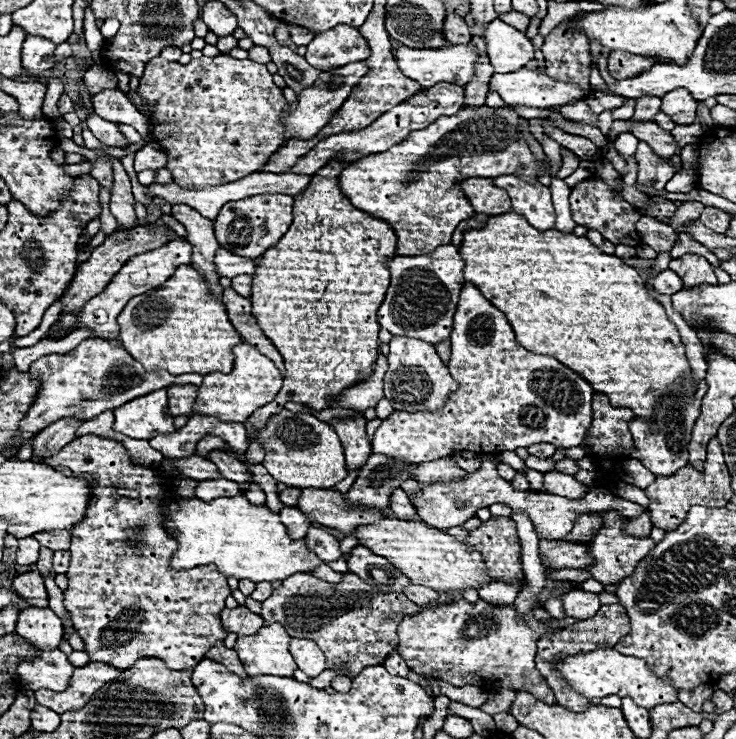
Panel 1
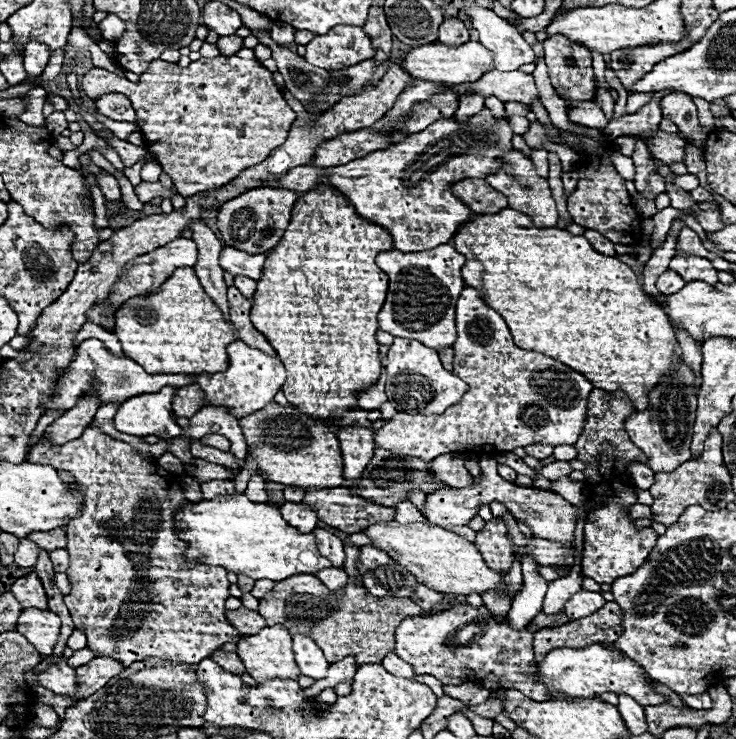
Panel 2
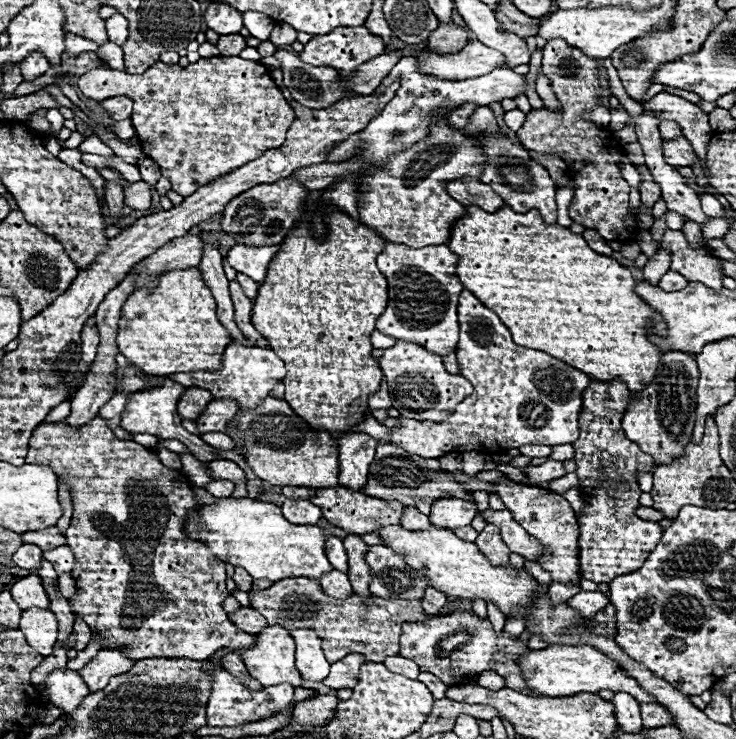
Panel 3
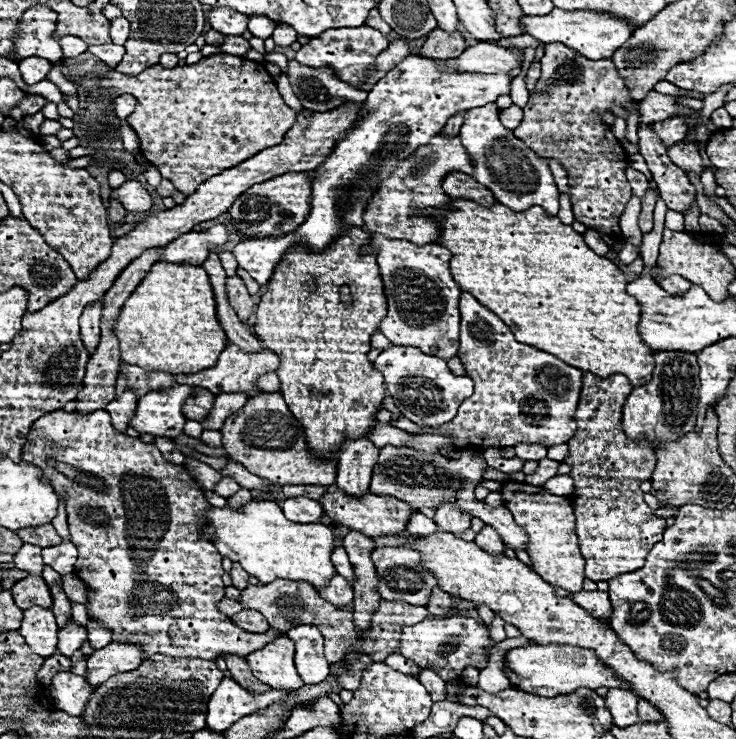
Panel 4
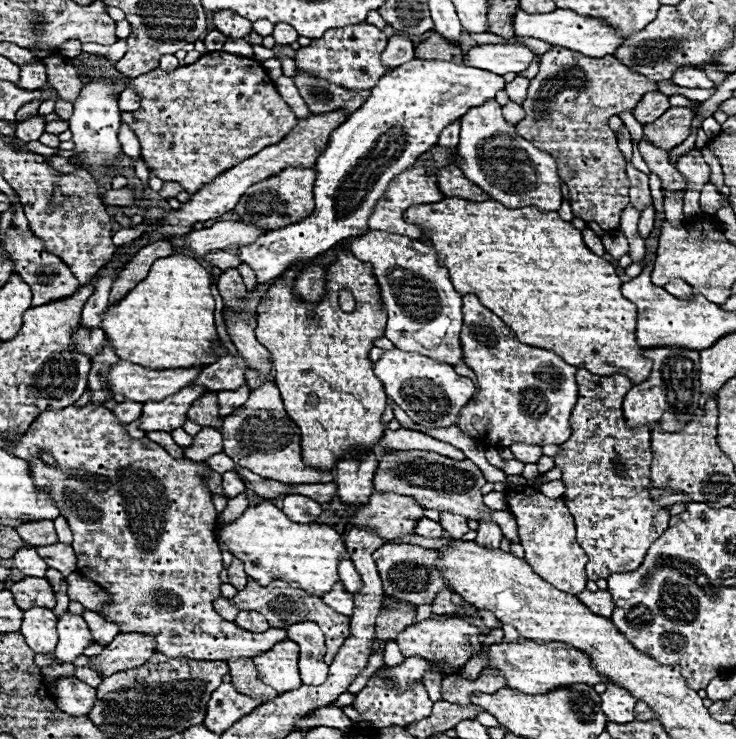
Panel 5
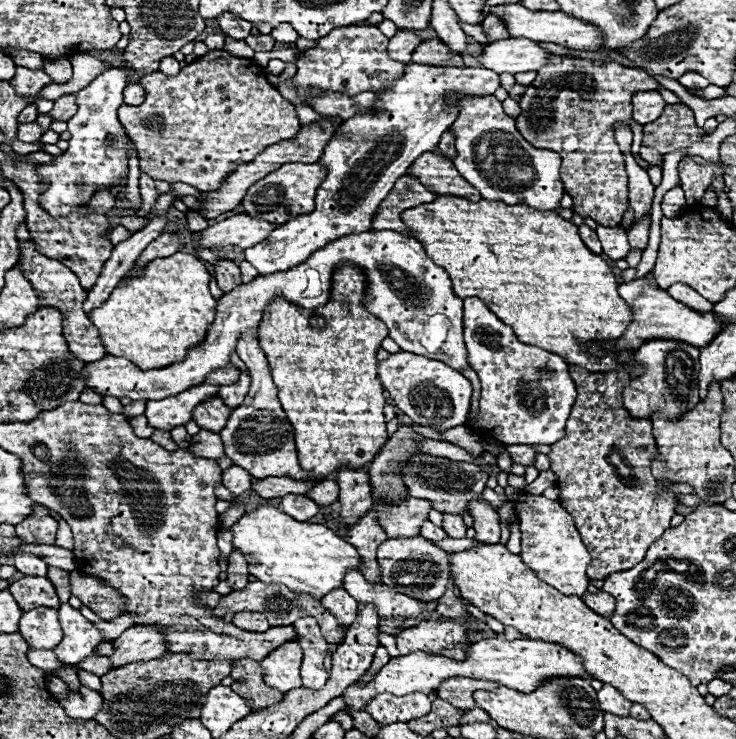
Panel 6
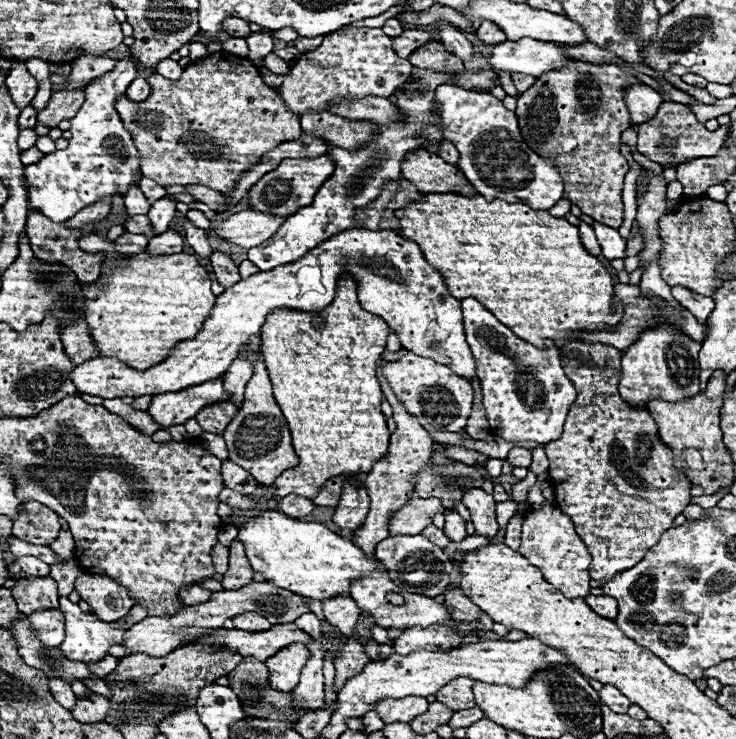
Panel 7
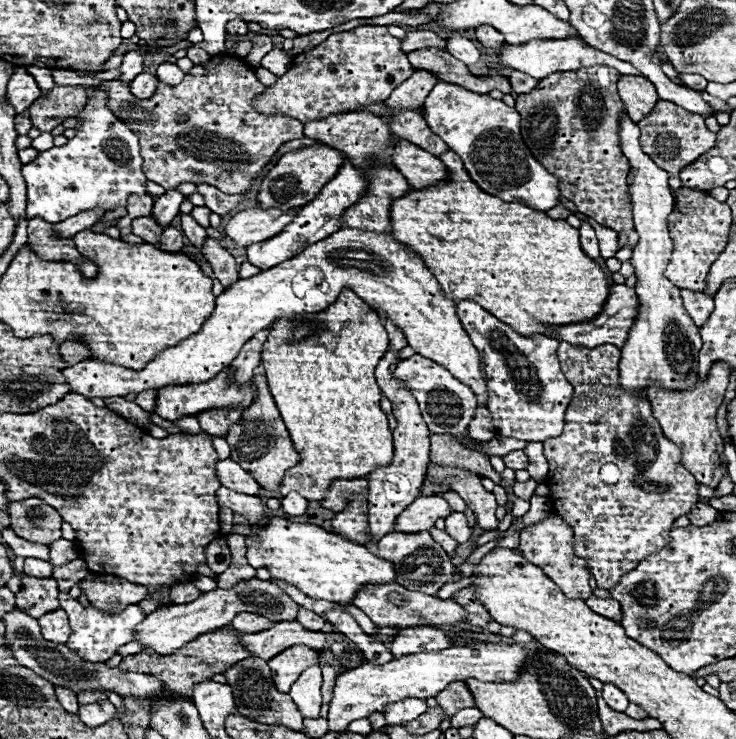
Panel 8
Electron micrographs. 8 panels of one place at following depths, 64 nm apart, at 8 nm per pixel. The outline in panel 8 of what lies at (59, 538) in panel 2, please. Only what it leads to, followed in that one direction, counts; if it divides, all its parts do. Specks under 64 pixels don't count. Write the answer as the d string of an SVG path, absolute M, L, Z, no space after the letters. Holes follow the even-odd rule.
M38 498L12 502L8 506L8 514L12 518L12 530L24 540L52 544L62 538L60 514Z

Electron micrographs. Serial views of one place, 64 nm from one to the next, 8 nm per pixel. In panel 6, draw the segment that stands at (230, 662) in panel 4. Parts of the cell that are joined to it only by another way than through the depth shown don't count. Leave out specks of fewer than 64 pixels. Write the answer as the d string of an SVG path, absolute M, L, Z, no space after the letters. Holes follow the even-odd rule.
M252 658L234 660L230 676L234 680L232 682L234 692L238 692L242 698L246 698L254 710L266 708L270 704L278 704L278 700L282 700L282 696L284 696L282 692L264 684L262 668Z

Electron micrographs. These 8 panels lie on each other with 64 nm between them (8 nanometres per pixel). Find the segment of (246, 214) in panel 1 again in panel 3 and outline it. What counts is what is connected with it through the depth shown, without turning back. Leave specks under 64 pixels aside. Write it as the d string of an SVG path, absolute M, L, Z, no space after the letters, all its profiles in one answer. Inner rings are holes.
M282 178L274 184L258 184L226 204L220 218L220 230L224 234L234 236L236 244L246 244L246 246L280 244L286 238L288 230L298 220L298 216L302 214L302 202L306 196L308 190L300 186L300 182L290 178Z

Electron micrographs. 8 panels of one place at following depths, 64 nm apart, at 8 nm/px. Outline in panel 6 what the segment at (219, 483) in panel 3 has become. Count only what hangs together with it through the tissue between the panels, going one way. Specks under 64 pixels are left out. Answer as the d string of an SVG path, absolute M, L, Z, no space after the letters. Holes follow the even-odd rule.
M232 466L228 470L224 470L222 474L222 484L234 494L234 496L240 496L244 492L248 492L252 488L252 482L250 482L250 474L244 470L244 468L238 468L238 466Z

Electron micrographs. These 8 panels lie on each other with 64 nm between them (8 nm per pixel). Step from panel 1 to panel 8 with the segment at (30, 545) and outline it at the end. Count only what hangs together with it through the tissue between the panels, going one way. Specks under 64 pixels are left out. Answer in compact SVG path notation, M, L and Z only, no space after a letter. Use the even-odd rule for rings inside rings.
M26 558L24 560L24 574L36 576L36 578L46 578L52 574L52 564L46 560L38 560L38 558Z

